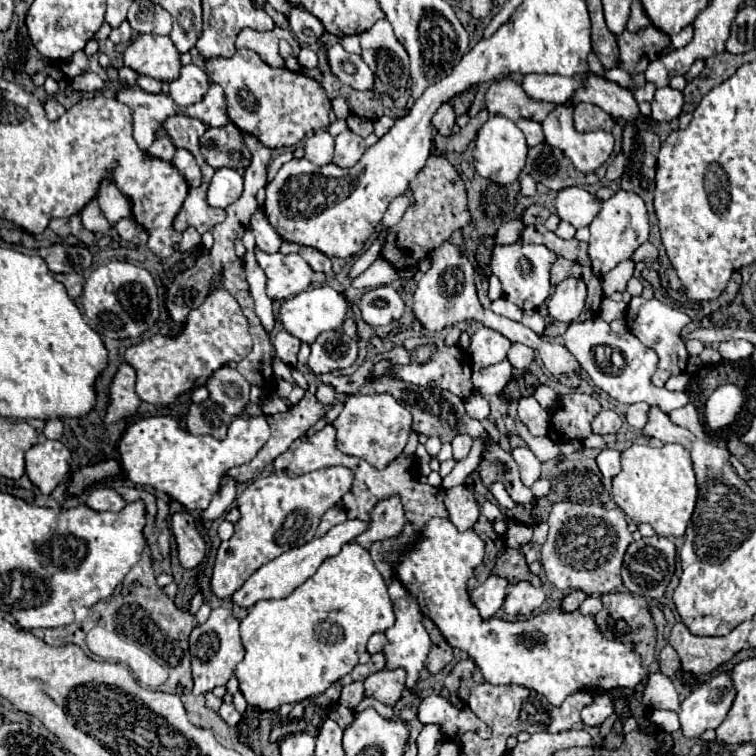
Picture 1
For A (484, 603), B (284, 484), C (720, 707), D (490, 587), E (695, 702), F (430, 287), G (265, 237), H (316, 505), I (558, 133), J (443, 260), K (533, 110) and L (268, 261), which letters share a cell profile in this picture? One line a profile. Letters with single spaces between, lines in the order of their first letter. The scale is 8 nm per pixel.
A D
B H
C E
F J
G
I
K
L

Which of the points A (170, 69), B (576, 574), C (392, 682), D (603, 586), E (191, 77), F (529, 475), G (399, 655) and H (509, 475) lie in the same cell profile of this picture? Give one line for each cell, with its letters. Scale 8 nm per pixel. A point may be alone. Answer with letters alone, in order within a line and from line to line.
A
B D
C
E
F
G
H

